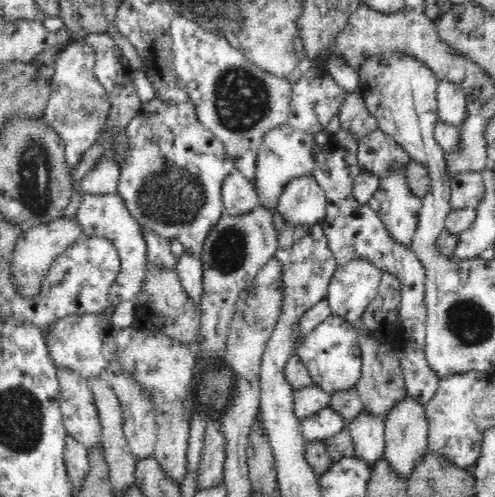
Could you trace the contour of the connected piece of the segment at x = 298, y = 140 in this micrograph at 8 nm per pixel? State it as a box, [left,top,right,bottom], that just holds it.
[256,124,316,210]

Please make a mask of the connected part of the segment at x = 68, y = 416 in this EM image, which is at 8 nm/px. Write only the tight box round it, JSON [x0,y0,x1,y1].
[57,367,102,449]

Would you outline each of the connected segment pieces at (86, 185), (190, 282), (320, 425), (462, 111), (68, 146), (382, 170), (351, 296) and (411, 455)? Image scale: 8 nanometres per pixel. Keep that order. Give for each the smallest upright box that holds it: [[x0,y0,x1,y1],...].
[[81,155,121,194],[176,249,203,313],[301,407,345,441],[436,80,468,126],[45,40,111,169],[357,128,410,177],[325,260,382,324],[385,395,428,480]]

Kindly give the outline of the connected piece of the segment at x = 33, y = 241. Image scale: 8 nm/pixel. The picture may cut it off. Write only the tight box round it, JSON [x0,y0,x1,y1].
[10,217,82,297]

